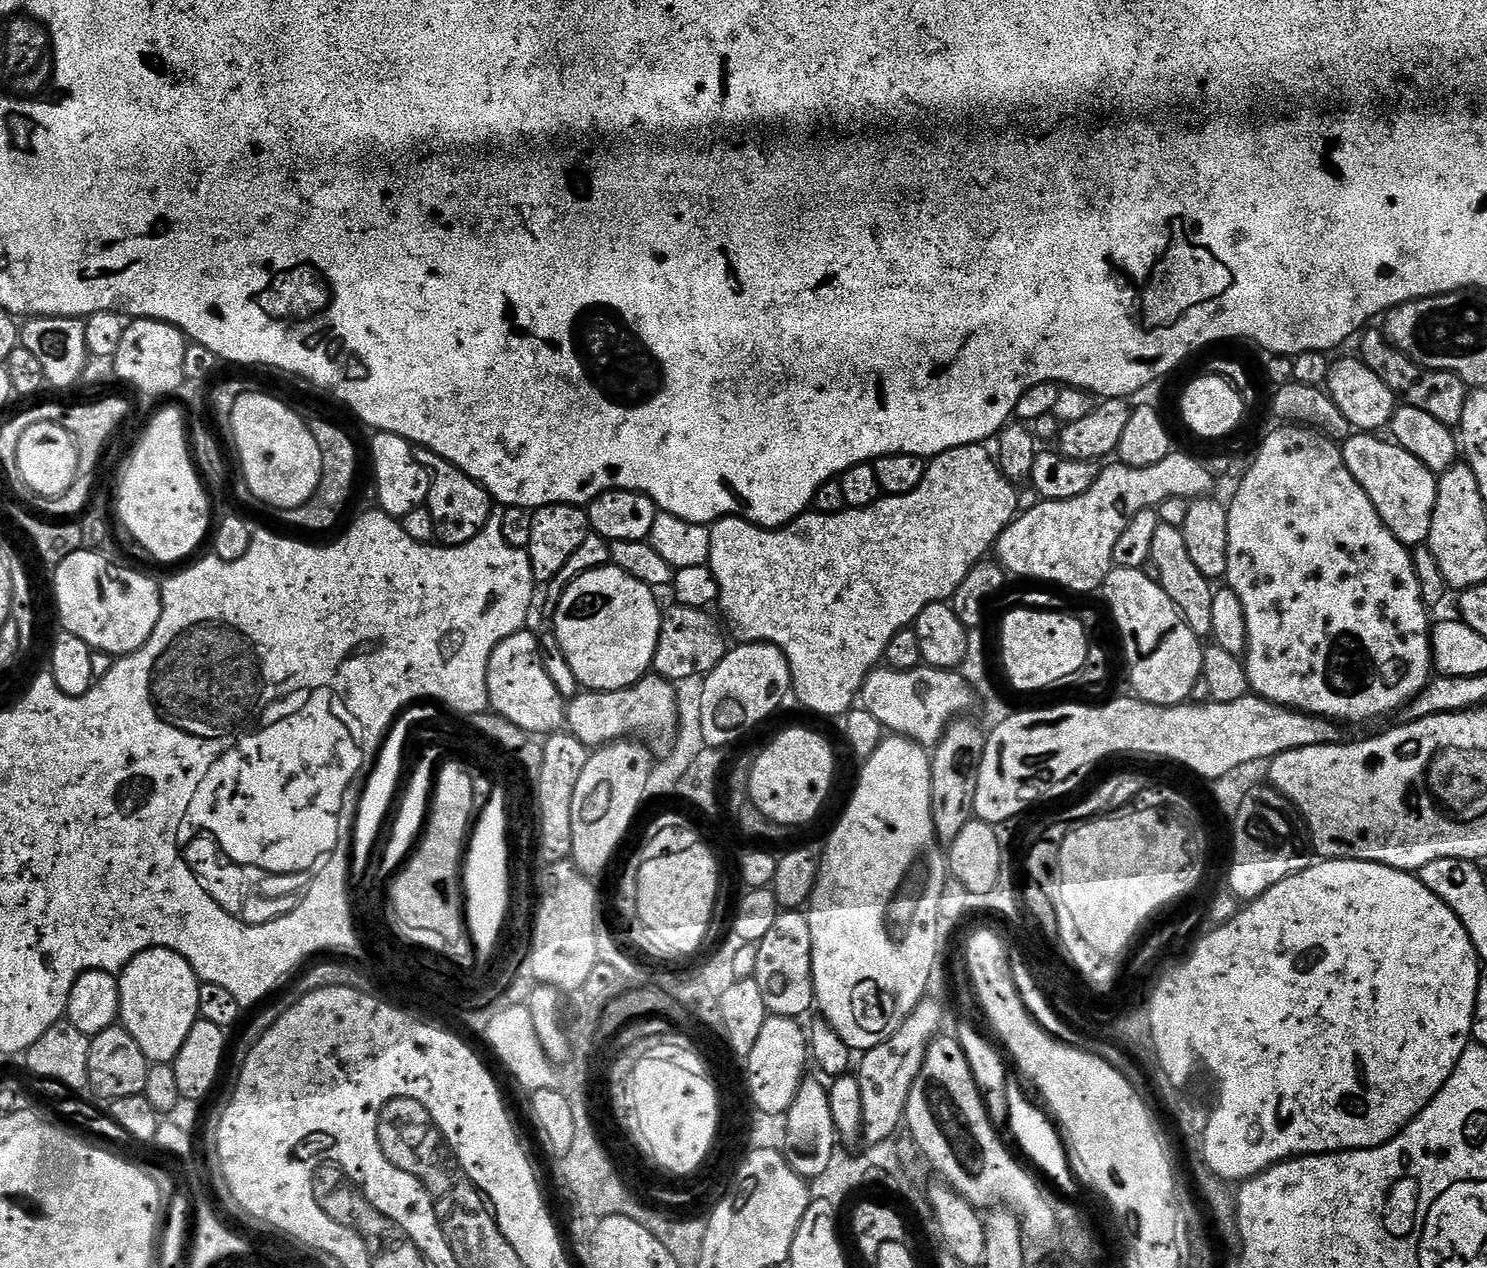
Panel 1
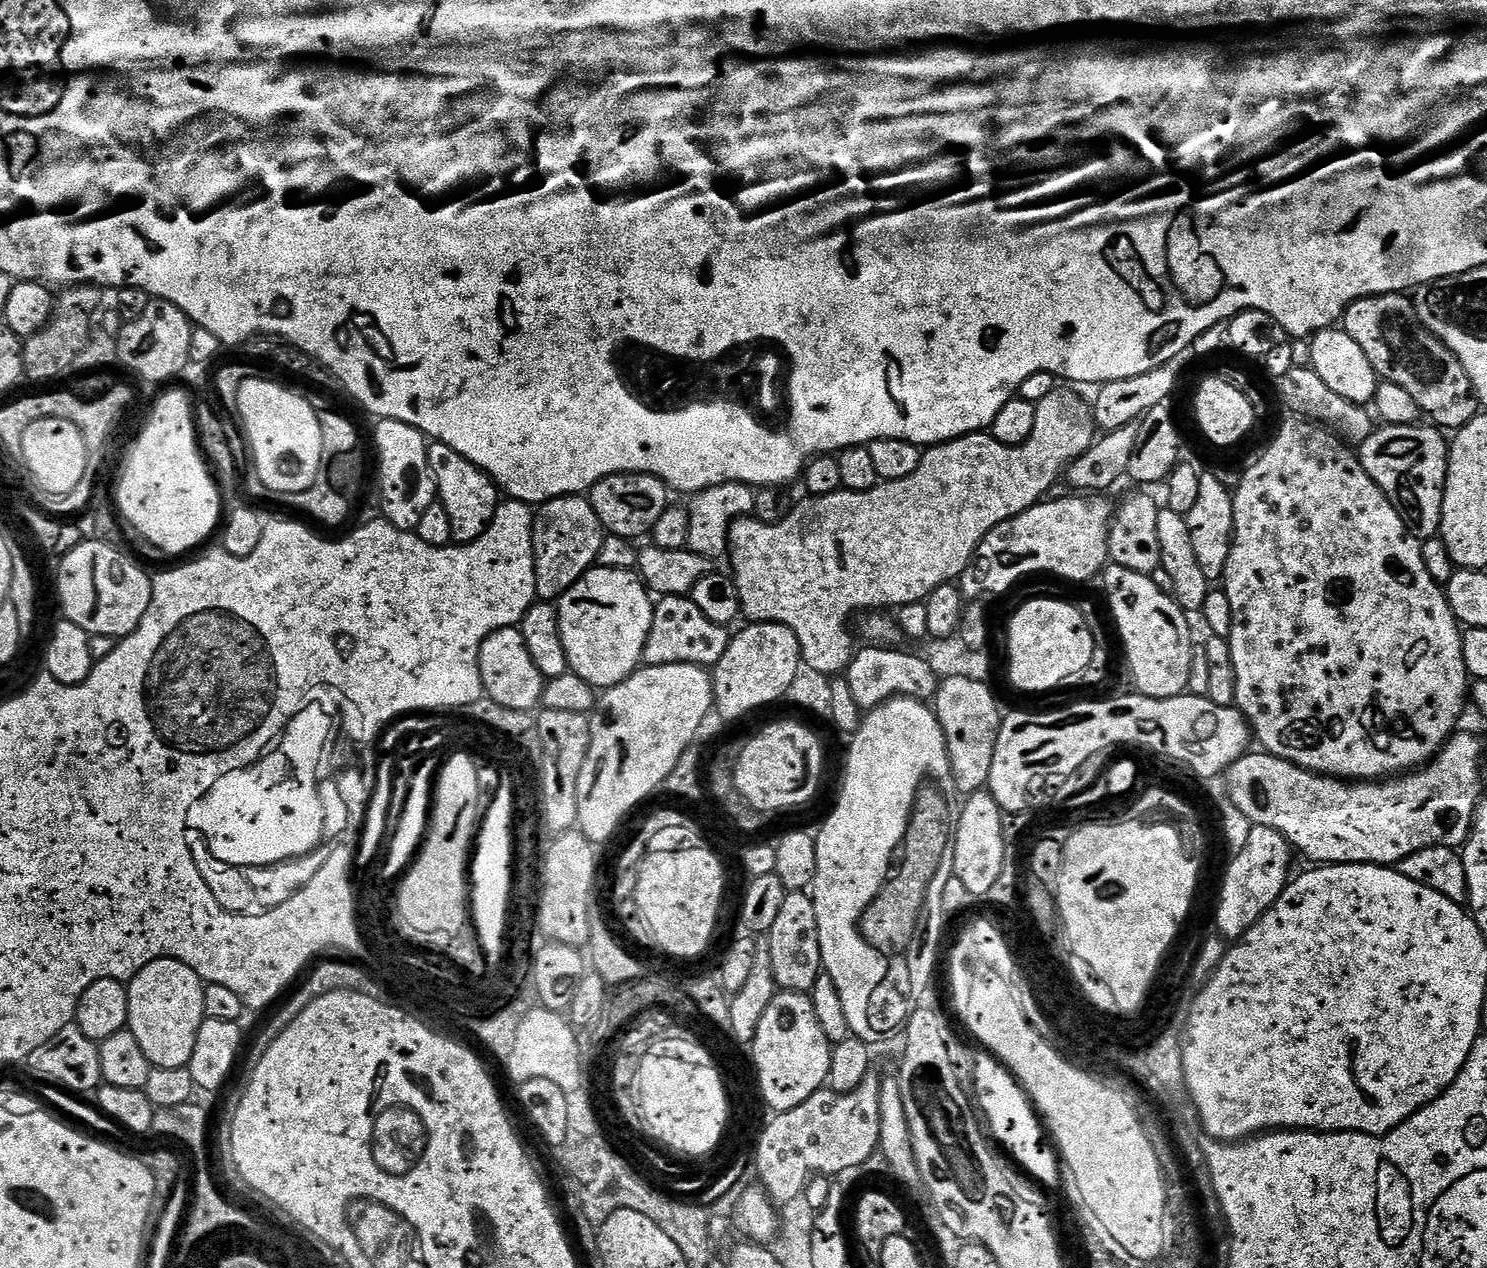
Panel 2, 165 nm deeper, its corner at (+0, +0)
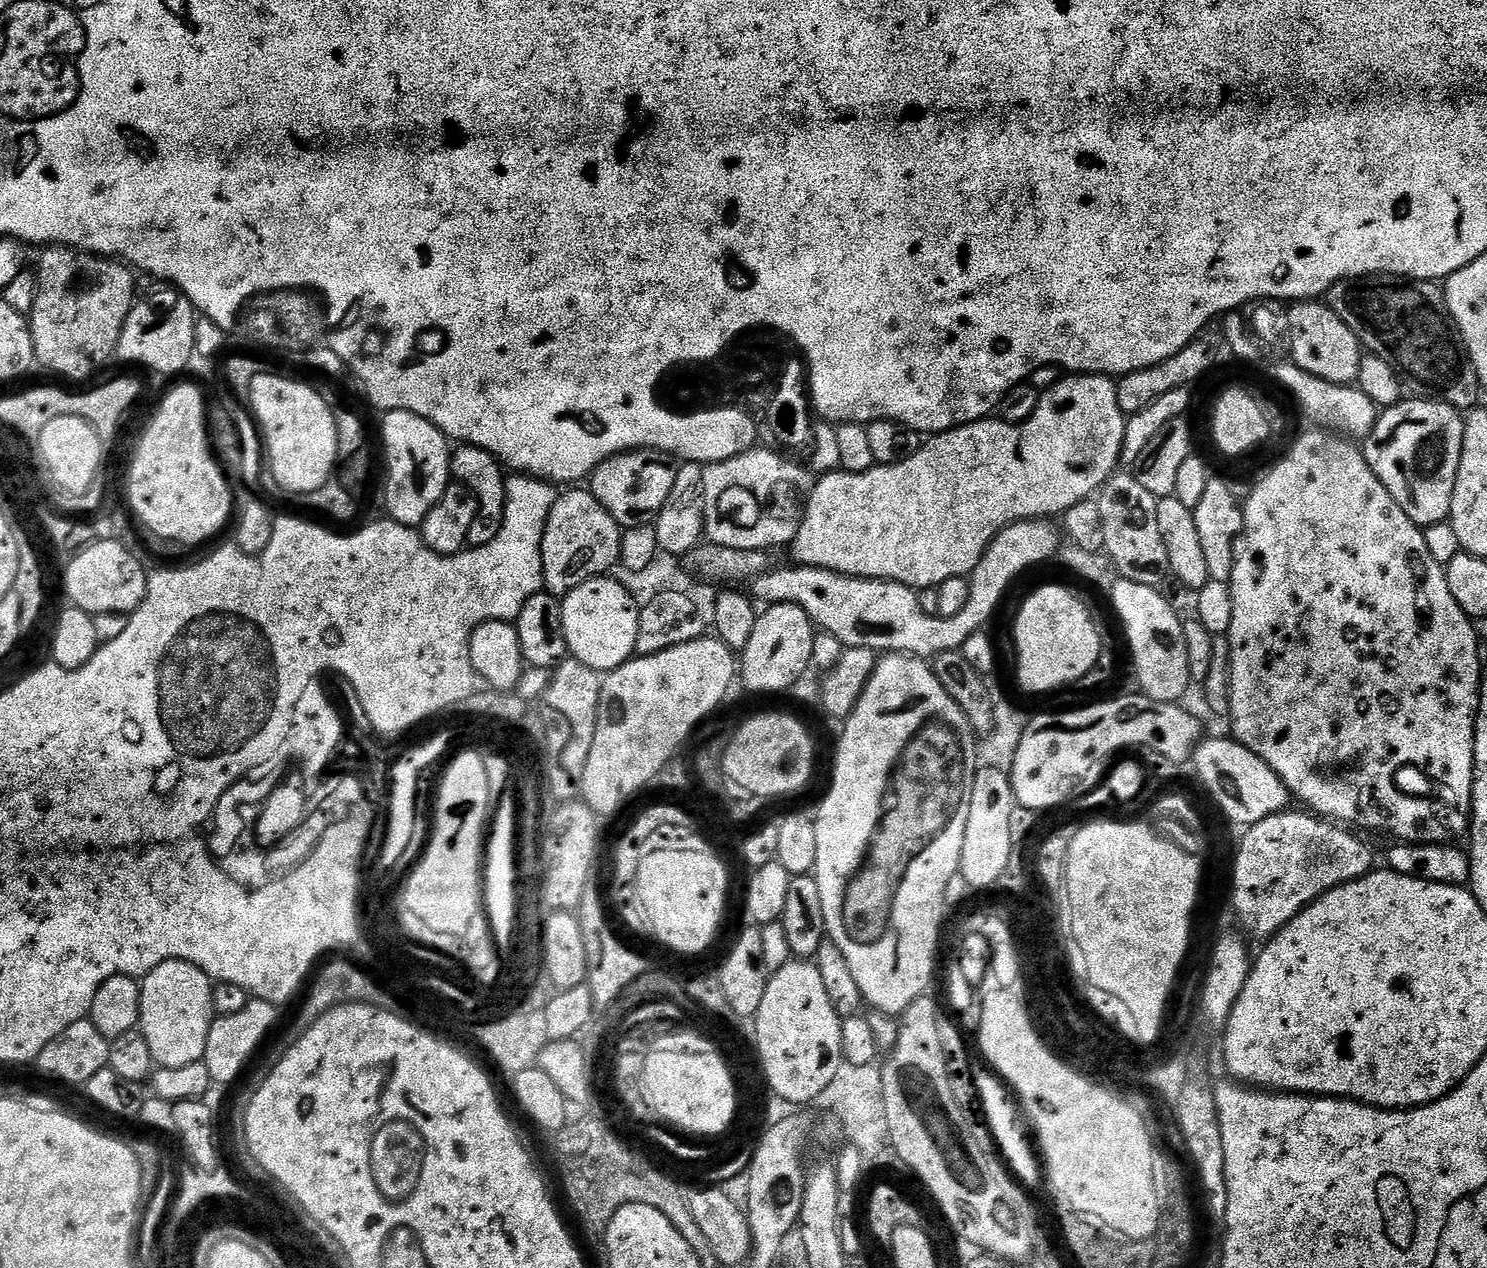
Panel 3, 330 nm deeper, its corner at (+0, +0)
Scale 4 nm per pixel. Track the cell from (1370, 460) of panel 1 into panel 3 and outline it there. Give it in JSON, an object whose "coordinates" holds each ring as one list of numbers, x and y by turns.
{"coordinates":[[1401,399,1399,404,1379,413,1373,432,1363,441,1362,451,1370,470,1374,470,1378,482,1390,490,1394,502,1398,502,1398,506,1402,506,1405,514,1421,529,1426,529,1448,520,1454,498,1454,482,1458,478,1458,462,1462,458,1465,417,1461,409,1443,404,1440,400,1412,399,1416,400]]}

